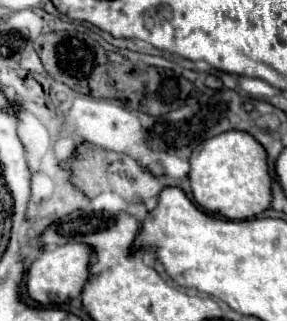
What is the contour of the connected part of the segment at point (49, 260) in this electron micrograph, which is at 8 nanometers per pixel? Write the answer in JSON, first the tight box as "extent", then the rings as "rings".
{"extent":[28,243,94,305],"rings":[[[66,243],[66,245],[56,245],[48,247],[42,251],[42,255],[32,263],[28,269],[28,293],[34,301],[40,305],[54,305],[54,303],[64,303],[68,299],[80,297],[84,283],[88,281],[88,269],[94,259],[94,253],[90,245],[86,243]]]}

